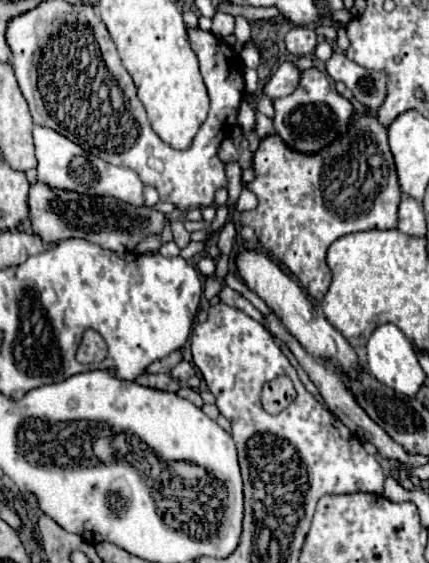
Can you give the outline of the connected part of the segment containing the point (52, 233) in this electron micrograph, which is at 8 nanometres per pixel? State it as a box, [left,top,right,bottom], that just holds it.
[29,184,165,252]

